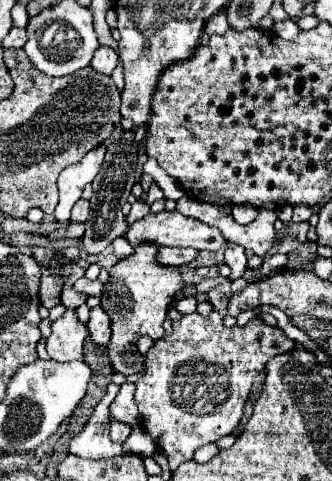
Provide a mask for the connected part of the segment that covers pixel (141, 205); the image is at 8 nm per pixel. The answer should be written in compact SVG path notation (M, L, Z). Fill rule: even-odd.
M135 201L135 203L131 205L131 213L129 213L129 217L127 217L127 223L131 225L131 223L135 223L137 219L143 219L145 215L149 215L149 205L147 205L145 201Z

